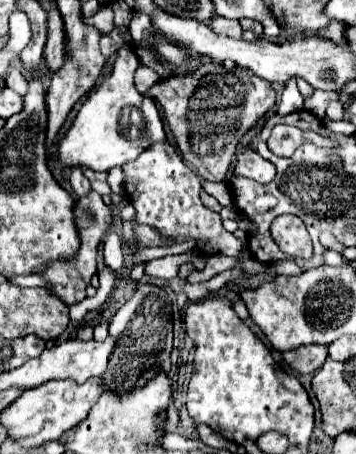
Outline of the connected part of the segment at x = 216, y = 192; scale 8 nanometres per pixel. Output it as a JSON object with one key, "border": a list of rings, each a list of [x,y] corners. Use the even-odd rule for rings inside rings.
{"border":[[[207,181],[205,185],[207,185],[207,187],[203,187],[203,191],[207,191],[209,195],[213,195],[223,207],[233,201],[233,195],[231,195],[227,183],[209,183],[209,181]]]}

